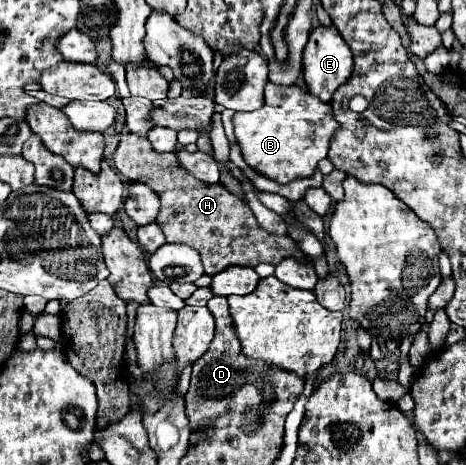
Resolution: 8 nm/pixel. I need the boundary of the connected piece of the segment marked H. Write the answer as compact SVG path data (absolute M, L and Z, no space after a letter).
M124 134L114 150L114 166L128 182L146 182L156 190L156 194L176 194L176 198L180 198L180 206L162 206L158 224L170 244L188 244L198 250L204 270L210 276L226 270L228 266L254 268L260 262L276 266L284 258L296 258L298 262L308 260L290 236L270 236L264 232L240 196L230 194L222 184L204 184L196 180L178 164L176 154L156 152L148 138Z

